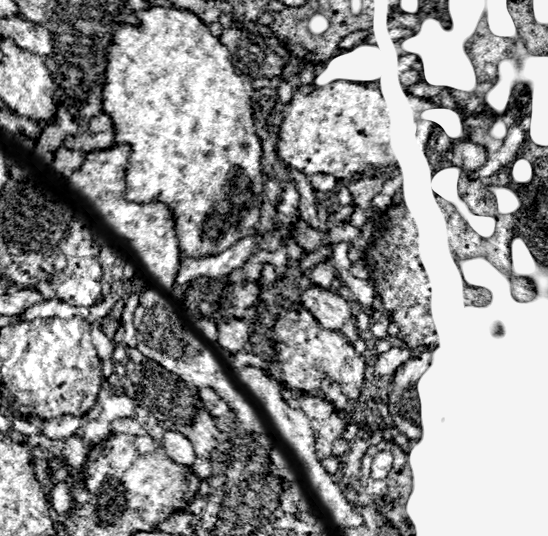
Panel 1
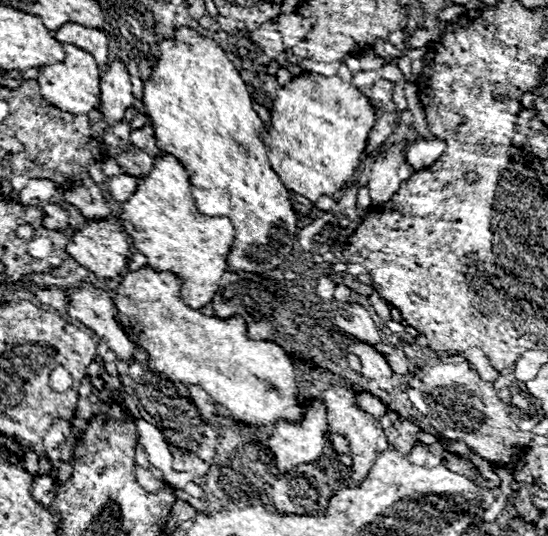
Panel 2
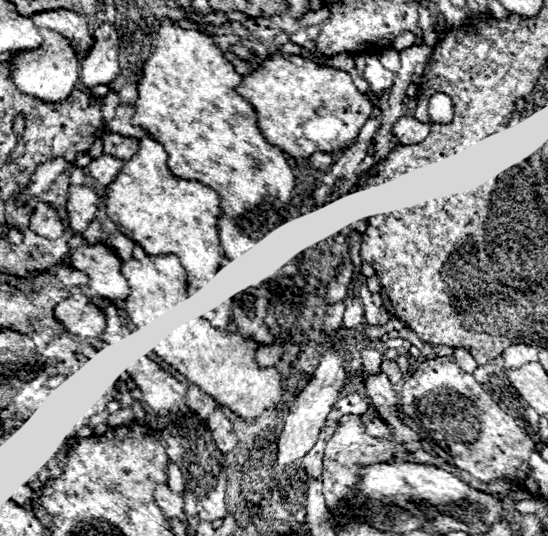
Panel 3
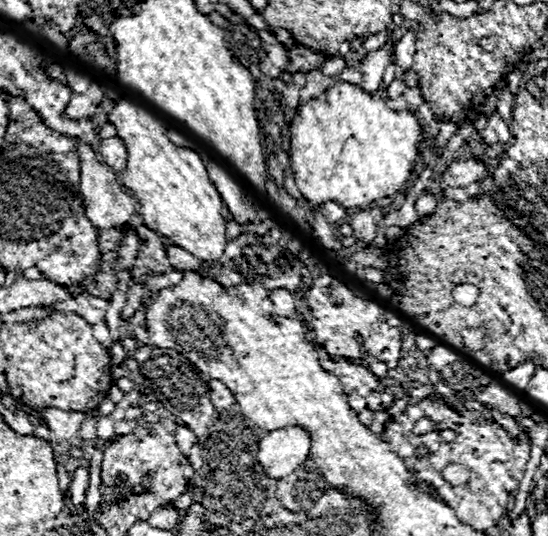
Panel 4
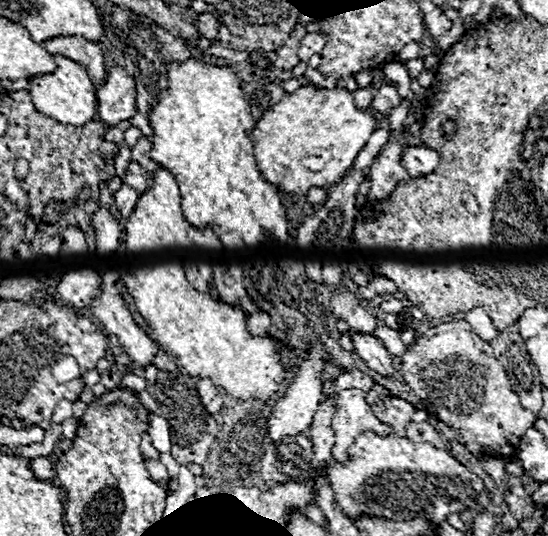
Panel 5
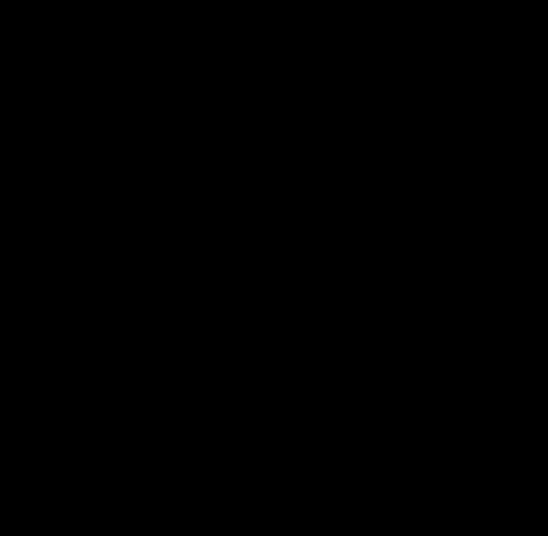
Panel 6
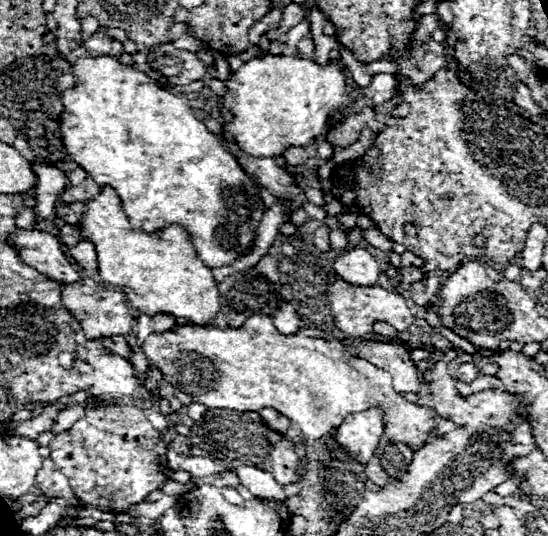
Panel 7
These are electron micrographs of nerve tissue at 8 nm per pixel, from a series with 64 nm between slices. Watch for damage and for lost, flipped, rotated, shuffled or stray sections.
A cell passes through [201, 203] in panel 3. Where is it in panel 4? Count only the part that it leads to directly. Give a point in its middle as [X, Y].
[178, 199]

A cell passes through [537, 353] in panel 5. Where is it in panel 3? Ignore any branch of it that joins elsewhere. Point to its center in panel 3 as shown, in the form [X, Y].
[534, 384]

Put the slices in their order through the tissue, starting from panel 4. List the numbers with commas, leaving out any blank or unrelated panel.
4, 1, 7, 2, 5, 3

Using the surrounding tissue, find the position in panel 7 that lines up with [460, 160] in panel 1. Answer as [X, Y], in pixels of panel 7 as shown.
[392, 91]

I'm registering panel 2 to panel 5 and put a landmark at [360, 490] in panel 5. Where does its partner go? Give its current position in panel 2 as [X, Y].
[380, 525]

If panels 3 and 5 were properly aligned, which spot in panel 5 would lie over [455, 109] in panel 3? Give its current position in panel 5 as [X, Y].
[467, 133]

